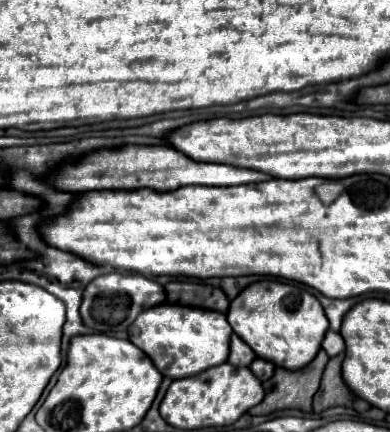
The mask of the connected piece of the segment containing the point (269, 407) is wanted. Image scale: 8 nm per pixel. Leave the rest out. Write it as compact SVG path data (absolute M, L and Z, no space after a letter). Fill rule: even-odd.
M321 349L305 369L289 371L277 367L275 375L263 383L263 403L259 403L259 407L253 407L251 415L269 415L281 409L301 409L305 413L311 413L313 395L319 389L319 381L327 361L329 355Z

